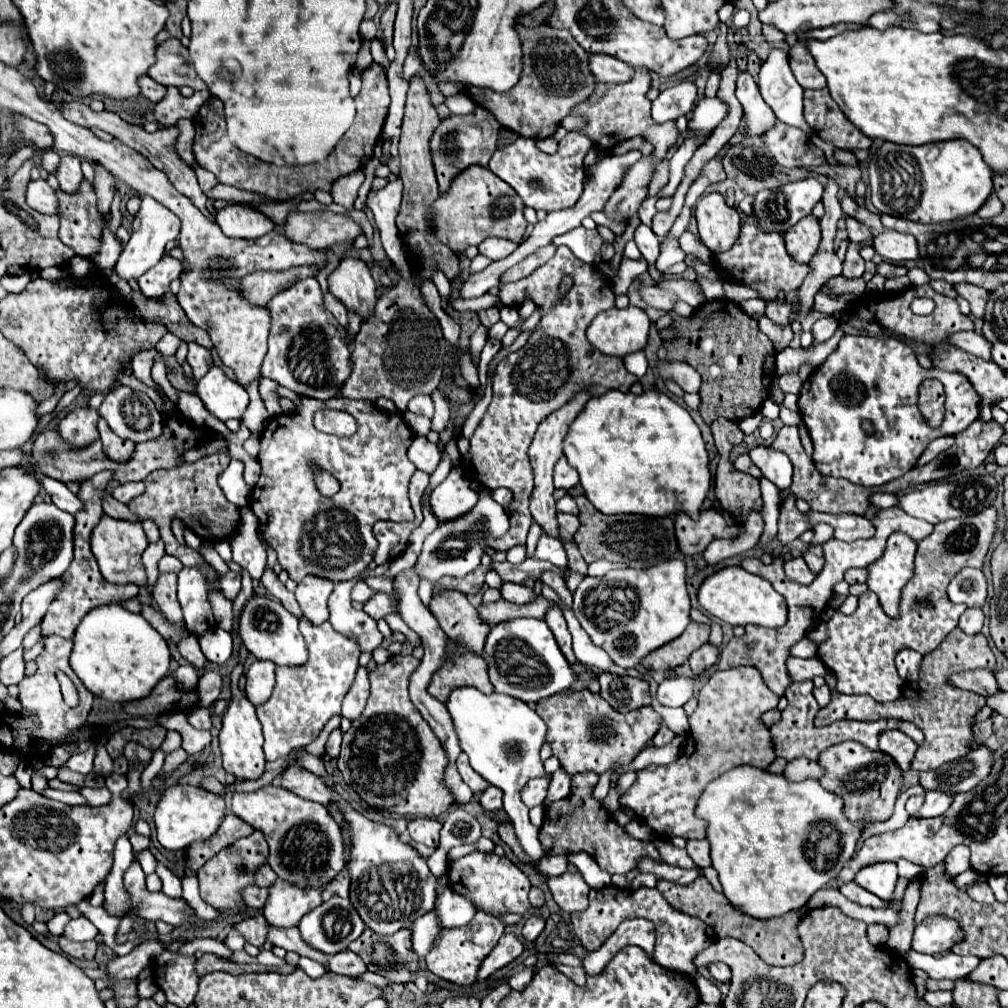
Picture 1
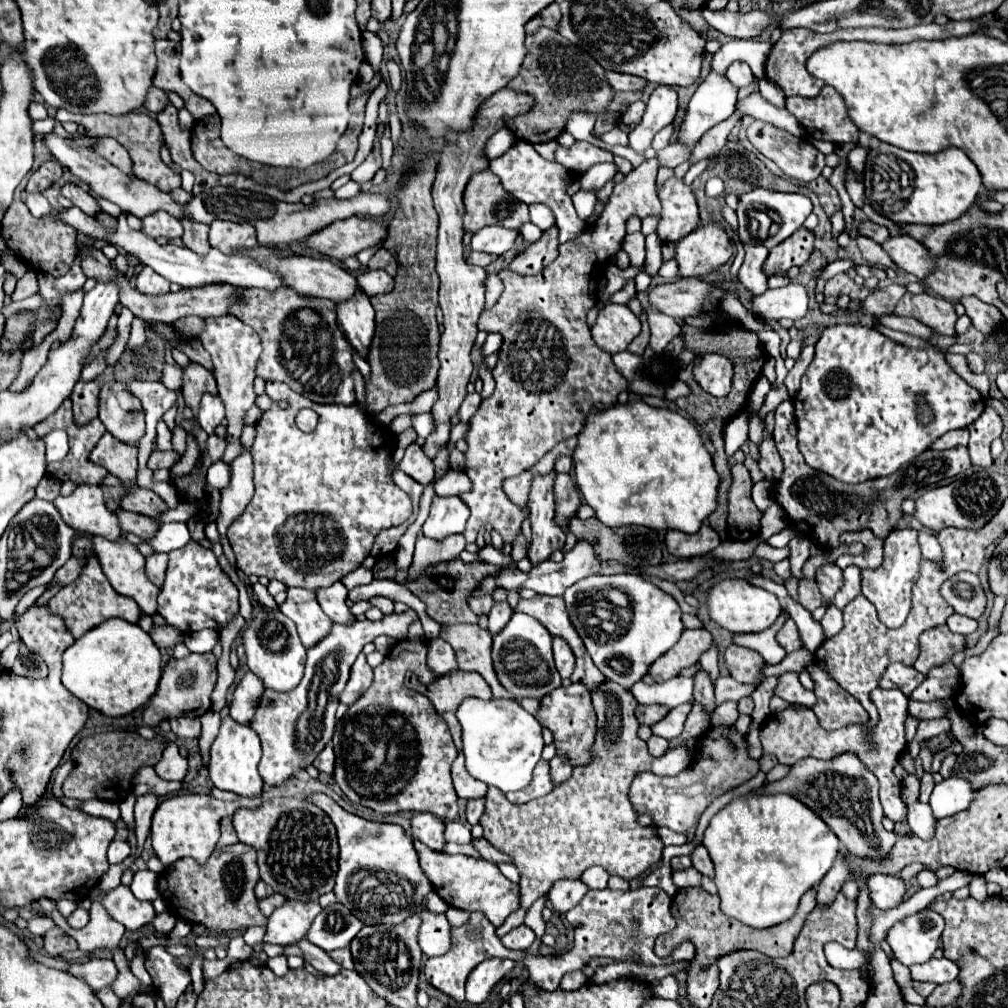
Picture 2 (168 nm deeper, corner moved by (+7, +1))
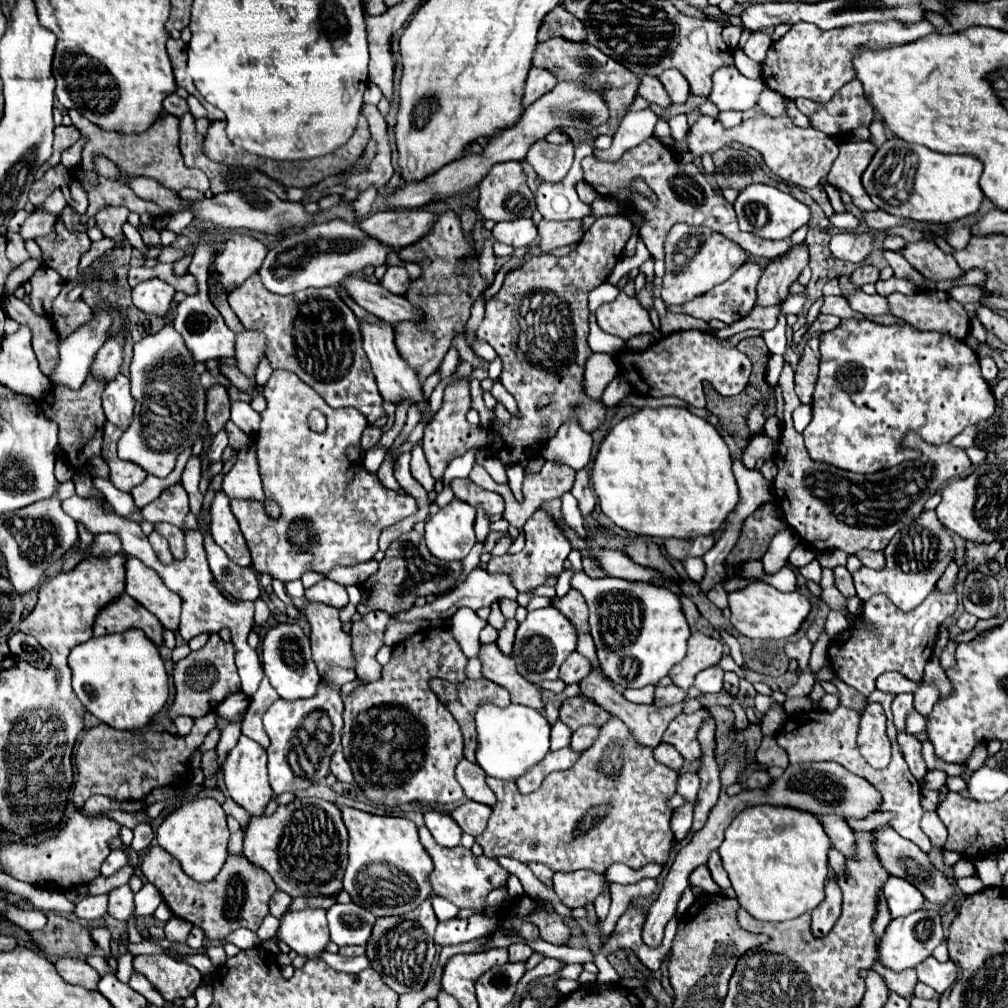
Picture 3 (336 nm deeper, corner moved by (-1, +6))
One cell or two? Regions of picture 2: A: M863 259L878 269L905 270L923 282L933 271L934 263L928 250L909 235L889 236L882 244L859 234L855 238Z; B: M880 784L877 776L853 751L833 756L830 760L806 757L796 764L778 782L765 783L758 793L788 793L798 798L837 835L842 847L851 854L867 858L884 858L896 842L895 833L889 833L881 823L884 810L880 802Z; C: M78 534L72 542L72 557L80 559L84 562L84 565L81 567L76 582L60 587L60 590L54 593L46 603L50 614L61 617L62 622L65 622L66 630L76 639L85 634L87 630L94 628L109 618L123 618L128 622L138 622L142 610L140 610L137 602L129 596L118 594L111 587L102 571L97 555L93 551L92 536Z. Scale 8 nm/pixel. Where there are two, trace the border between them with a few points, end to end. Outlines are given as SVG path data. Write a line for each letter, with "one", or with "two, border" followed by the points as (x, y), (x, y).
A: two, border (880, 244), (880, 247), (898, 268)
B: one
C: one

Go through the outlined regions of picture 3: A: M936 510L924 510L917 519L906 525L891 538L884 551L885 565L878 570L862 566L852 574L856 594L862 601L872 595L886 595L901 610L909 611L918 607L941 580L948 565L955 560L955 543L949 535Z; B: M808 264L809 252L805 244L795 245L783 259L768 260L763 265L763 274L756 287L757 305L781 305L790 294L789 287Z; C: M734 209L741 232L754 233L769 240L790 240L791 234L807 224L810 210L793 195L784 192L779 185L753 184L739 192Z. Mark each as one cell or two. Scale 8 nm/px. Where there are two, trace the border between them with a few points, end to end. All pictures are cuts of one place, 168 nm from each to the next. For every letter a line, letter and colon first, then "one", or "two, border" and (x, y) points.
A: one
B: one
C: one

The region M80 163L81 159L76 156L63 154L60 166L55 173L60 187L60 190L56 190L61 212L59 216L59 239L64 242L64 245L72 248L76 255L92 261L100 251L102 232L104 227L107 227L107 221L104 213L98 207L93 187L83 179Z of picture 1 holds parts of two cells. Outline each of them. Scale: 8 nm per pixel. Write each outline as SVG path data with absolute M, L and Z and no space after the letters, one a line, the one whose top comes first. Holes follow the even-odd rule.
M66 154L61 156L60 166L55 173L61 191L71 194L78 192L82 180L84 180L80 163L81 159L76 156Z
M82 180L78 192L71 194L56 190L56 195L61 212L59 216L59 239L64 242L64 245L72 248L79 257L88 261L94 260L100 251L102 232L104 227L107 227L107 221L104 213L98 207L93 187L86 180Z

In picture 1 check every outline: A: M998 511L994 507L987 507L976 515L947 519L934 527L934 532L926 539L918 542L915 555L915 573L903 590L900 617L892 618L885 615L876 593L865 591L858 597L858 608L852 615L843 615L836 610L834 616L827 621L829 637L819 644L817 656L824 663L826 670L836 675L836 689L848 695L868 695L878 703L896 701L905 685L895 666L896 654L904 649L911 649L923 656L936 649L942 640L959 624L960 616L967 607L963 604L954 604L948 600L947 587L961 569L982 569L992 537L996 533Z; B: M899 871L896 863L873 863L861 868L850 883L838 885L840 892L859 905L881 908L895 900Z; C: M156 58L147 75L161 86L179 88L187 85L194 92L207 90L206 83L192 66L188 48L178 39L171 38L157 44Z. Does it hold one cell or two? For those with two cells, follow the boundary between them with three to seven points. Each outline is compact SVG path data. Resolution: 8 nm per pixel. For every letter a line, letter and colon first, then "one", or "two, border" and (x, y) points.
A: one
B: two, border (853, 881), (881, 899), (890, 902)
C: one

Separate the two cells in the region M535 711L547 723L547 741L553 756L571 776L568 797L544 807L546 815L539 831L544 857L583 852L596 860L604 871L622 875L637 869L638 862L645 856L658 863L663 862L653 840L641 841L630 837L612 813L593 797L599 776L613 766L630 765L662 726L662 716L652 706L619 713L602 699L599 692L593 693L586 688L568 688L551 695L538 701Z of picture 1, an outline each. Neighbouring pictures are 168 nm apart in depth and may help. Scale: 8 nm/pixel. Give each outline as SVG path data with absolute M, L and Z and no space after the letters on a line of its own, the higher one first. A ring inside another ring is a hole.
M564 690L536 703L536 713L547 723L547 741L553 756L568 775L594 772L599 776L613 766L626 766L653 739L663 724L652 706L622 714L600 696L585 690Z
M592 771L571 776L571 790L568 797L544 807L546 815L539 831L544 857L567 856L583 852L596 860L604 871L622 875L637 869L638 862L645 856L658 863L663 862L653 840L641 841L630 837L624 826L616 822L612 813L609 813L608 809L593 797L598 779L599 775Z

